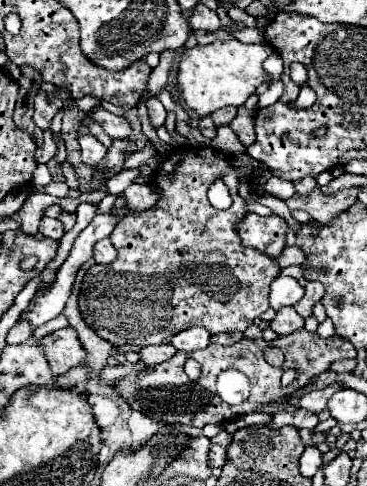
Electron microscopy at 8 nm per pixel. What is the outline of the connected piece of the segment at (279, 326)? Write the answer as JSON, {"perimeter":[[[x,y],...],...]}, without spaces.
{"perimeter":[[[285,306],[277,312],[277,316],[273,318],[271,322],[271,328],[279,334],[279,336],[285,336],[285,334],[291,334],[295,330],[301,330],[305,324],[305,320],[295,312],[293,306]]]}

